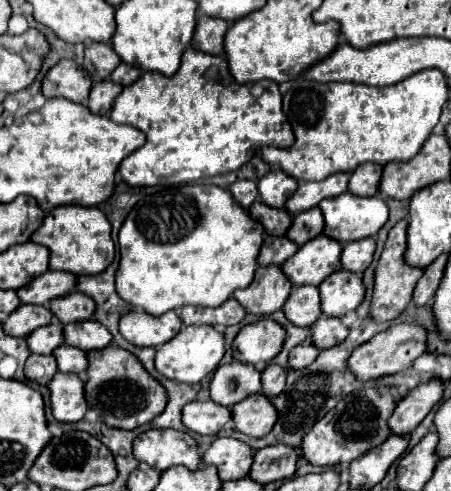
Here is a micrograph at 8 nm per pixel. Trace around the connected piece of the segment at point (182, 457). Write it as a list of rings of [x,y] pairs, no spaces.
[[[178,430],[142,432],[134,440],[134,456],[160,472],[172,466],[186,466],[196,470],[202,464],[198,442],[188,432]]]

